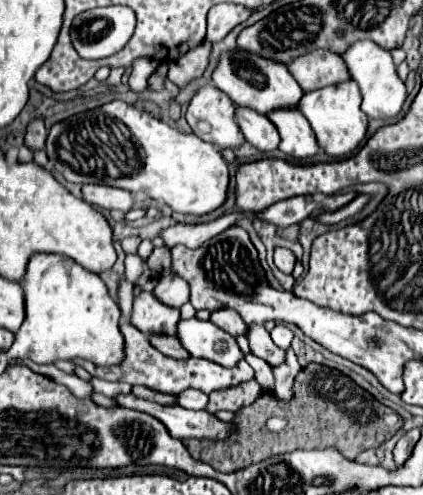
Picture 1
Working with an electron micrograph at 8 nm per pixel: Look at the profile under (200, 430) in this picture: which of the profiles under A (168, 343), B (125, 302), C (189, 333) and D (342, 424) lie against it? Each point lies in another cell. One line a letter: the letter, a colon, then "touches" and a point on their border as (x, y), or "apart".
A: apart
B: apart
C: apart
D: touches (214, 439)

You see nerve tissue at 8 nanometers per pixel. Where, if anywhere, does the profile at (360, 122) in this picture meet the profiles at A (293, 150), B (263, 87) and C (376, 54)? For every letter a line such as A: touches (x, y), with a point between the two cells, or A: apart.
A: touches (310, 125)
B: touches (300, 98)
C: touches (361, 96)

